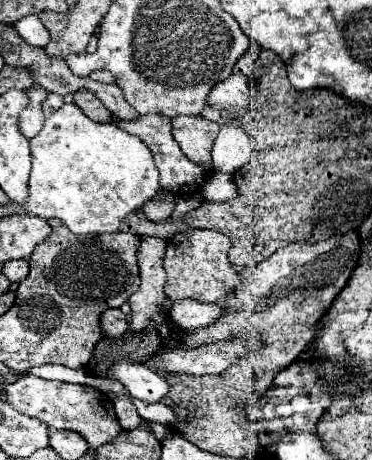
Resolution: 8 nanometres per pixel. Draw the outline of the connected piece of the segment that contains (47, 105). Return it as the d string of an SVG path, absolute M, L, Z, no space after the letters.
M48 93L48 97L44 99L42 103L42 109L44 109L44 115L50 117L52 111L56 111L56 107L62 107L64 105L64 97L62 95L56 95L56 93Z

